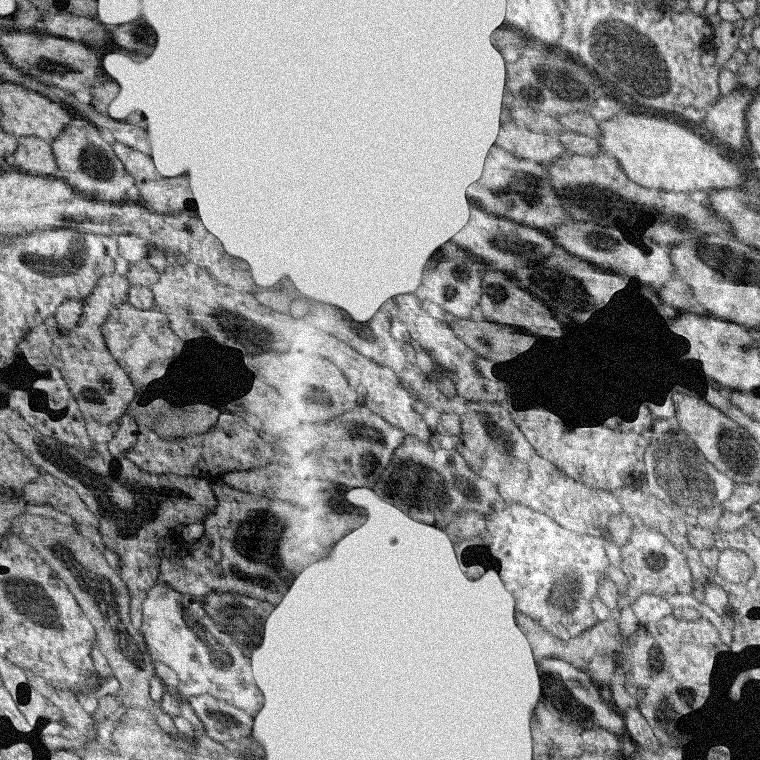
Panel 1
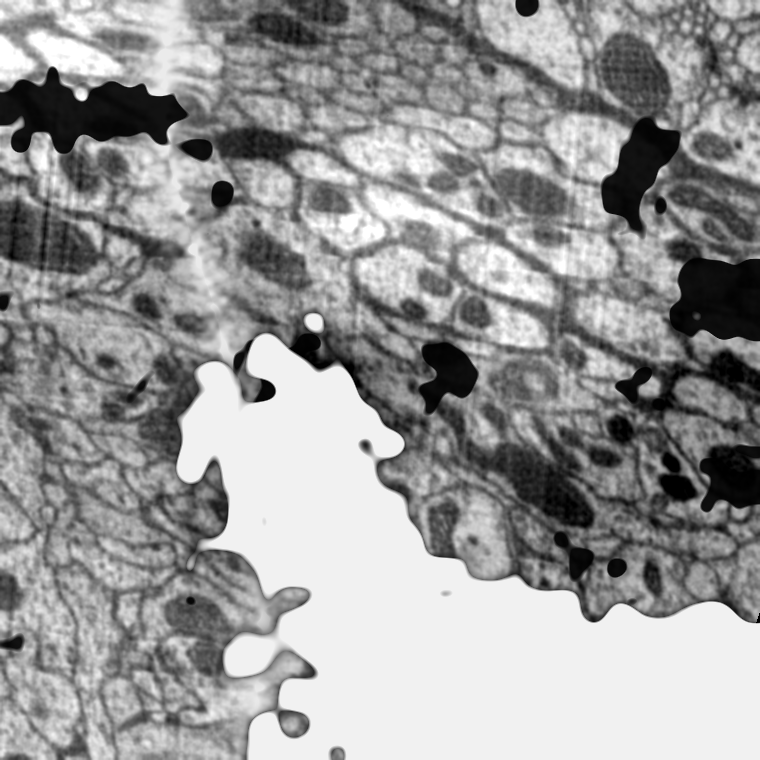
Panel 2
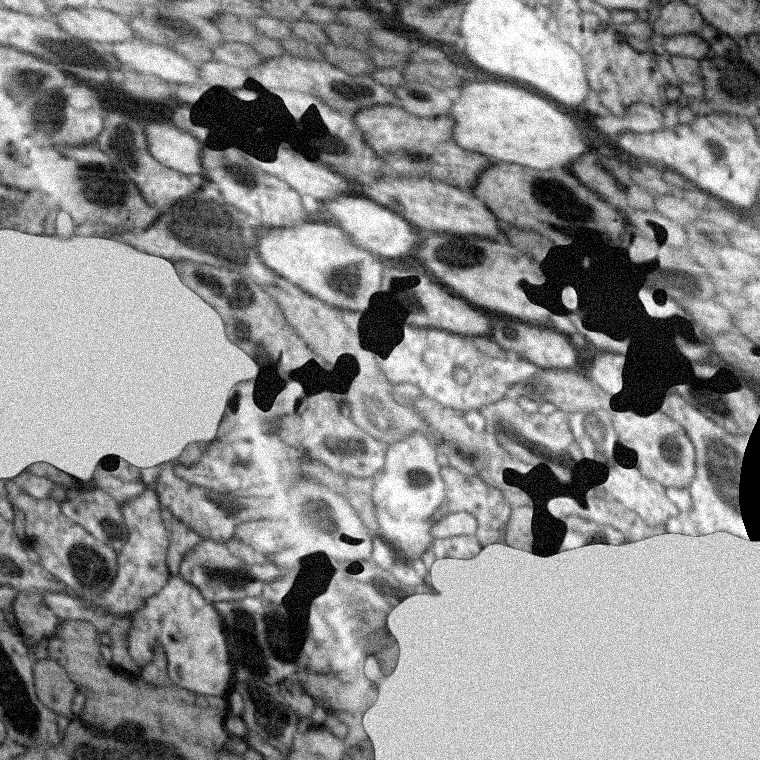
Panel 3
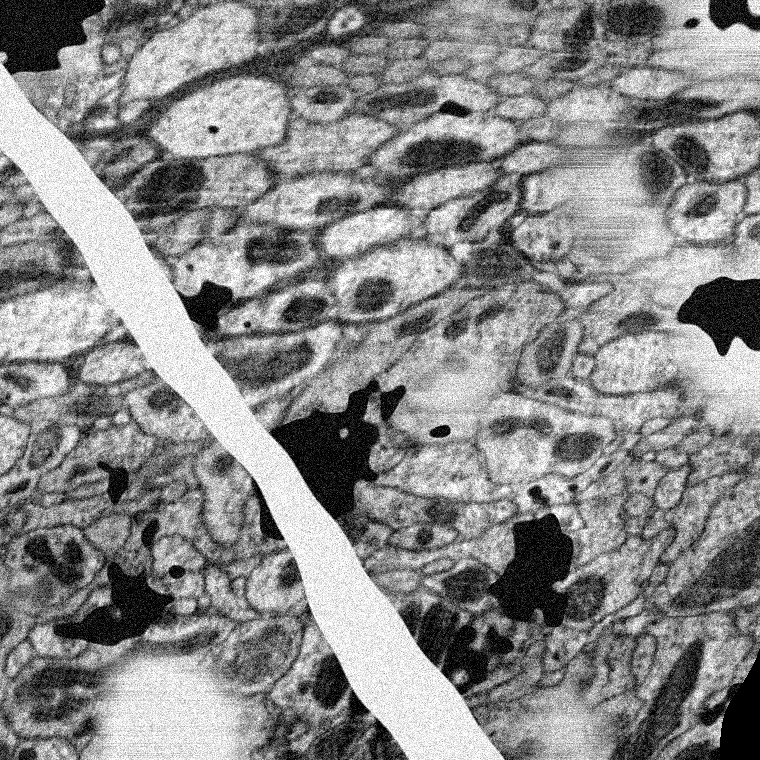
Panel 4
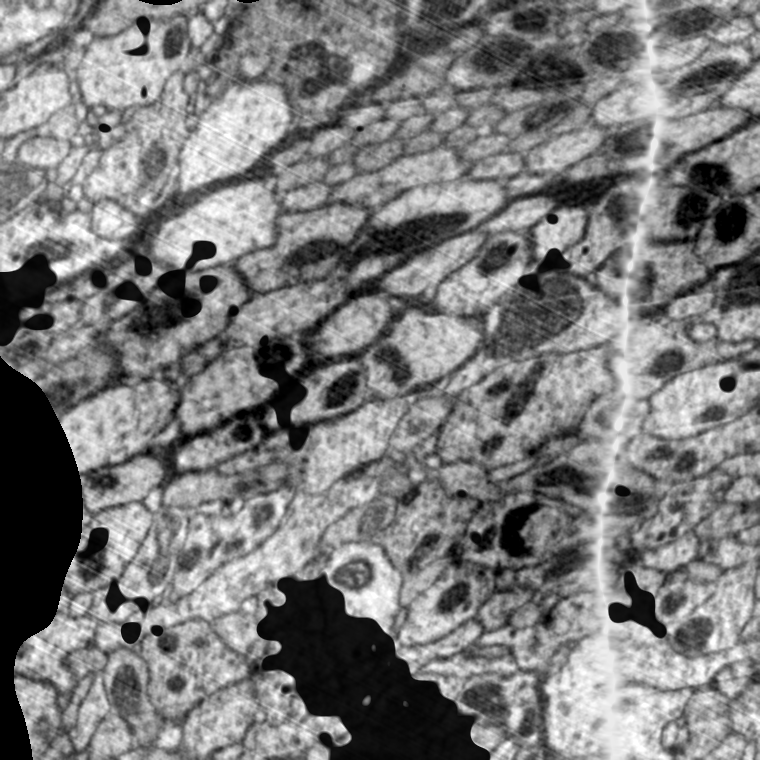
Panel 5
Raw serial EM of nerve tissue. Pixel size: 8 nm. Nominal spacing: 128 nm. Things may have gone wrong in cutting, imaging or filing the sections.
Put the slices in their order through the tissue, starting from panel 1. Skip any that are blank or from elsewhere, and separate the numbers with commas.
1, 2, 5, 3, 4

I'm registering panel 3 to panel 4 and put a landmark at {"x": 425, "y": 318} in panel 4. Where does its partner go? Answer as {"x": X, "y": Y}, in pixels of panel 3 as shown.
{"x": 273, "y": 298}

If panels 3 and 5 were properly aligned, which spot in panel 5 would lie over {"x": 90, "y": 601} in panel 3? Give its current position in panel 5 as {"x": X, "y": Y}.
{"x": 692, "y": 679}

